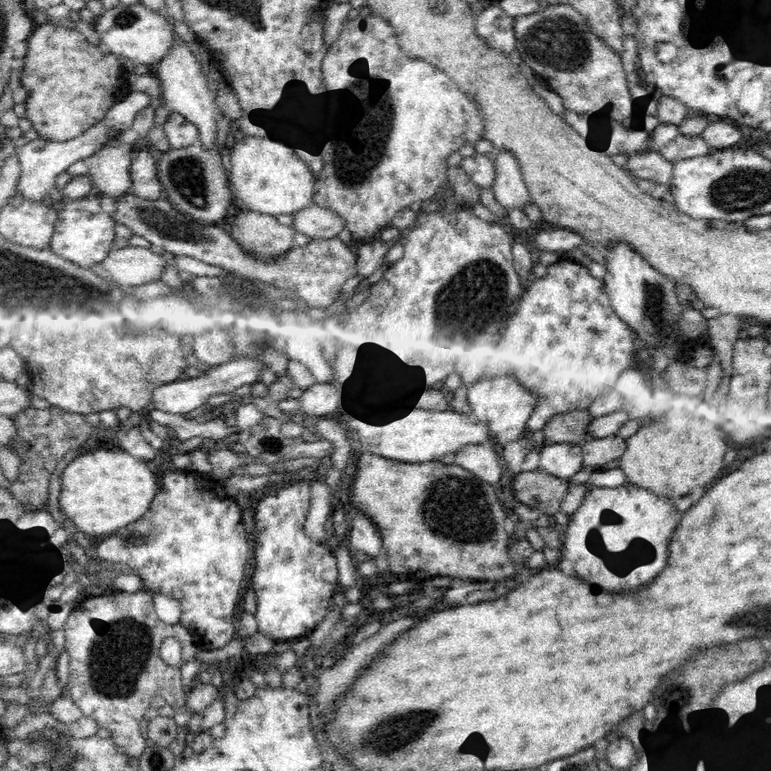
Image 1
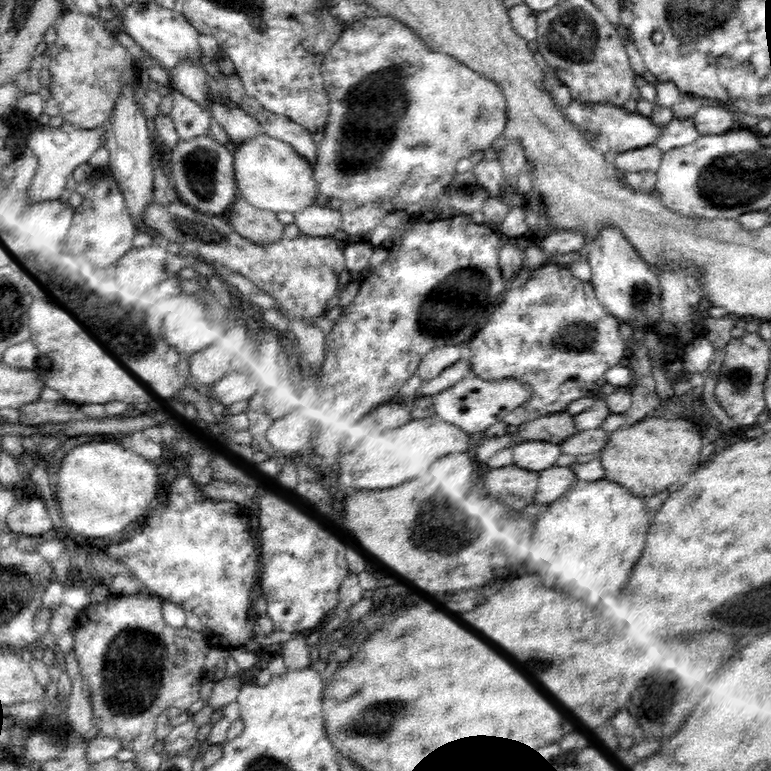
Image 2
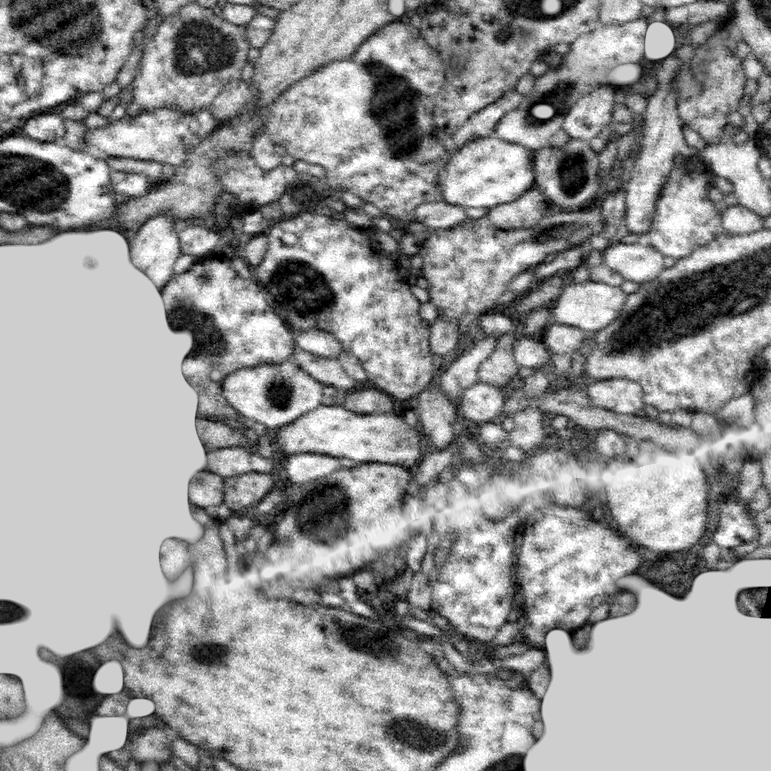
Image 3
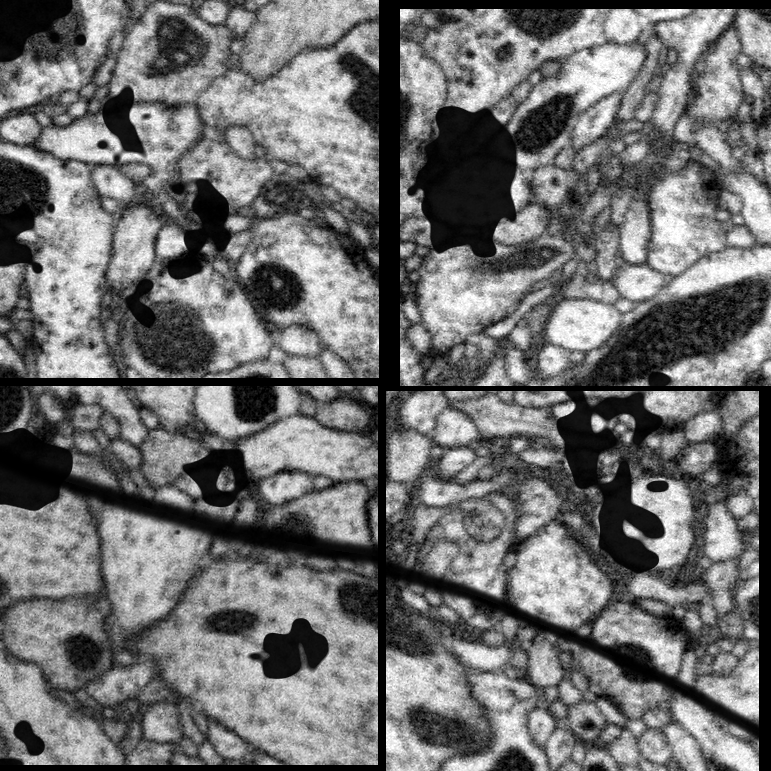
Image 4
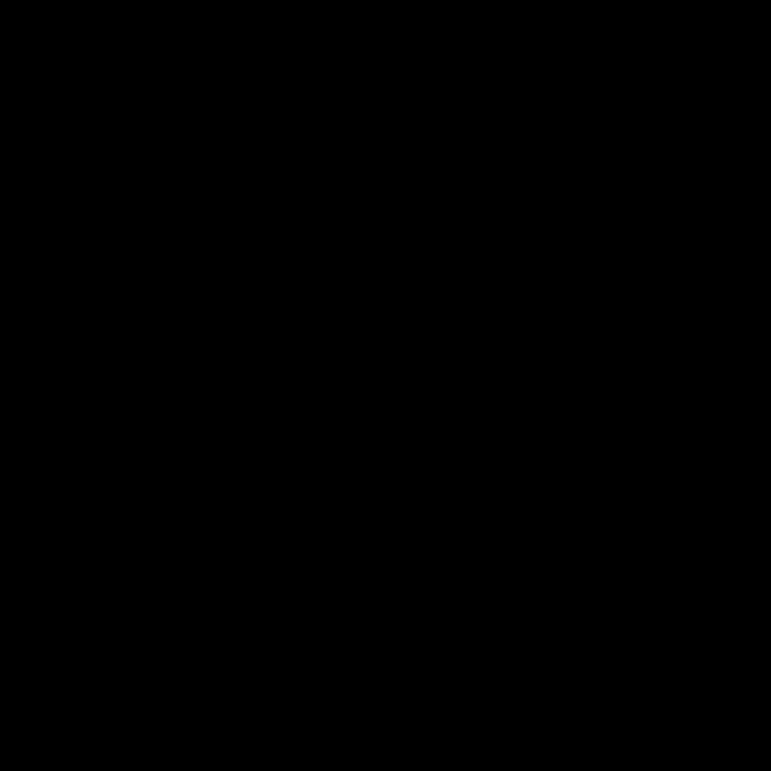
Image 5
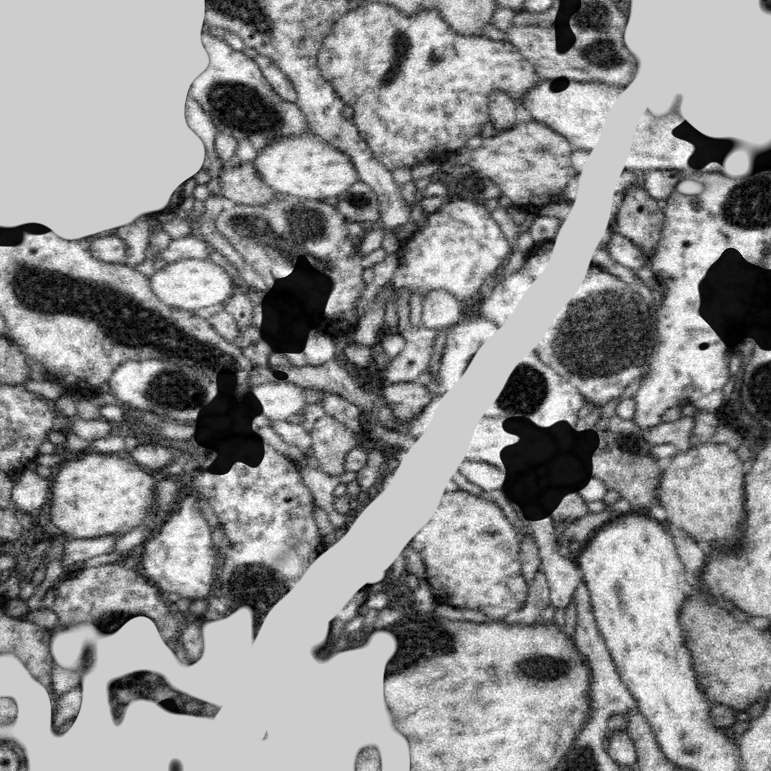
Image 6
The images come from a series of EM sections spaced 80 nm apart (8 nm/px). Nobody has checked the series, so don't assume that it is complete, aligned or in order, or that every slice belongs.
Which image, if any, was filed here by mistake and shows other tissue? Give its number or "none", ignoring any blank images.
none

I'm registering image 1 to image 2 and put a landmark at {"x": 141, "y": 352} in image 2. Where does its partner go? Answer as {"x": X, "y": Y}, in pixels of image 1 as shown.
{"x": 146, "y": 336}

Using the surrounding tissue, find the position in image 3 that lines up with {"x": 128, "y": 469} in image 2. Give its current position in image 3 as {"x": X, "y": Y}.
{"x": 643, "y": 481}

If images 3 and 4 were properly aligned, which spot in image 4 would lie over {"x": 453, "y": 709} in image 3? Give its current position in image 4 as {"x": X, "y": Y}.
{"x": 455, "y": 699}

